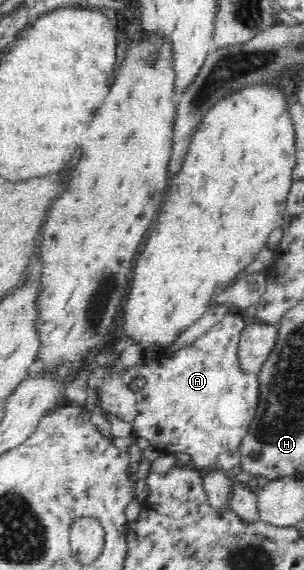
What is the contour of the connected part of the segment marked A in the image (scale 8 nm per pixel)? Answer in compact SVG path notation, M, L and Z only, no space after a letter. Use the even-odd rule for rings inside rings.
M231 311L199 339L178 351L165 355L164 350L155 359L142 359L140 365L116 371L112 365L100 367L90 373L88 387L98 394L98 403L106 413L120 417L132 425L131 435L144 438L164 454L188 453L191 465L200 468L213 467L224 451L238 450L243 437L249 430L258 403L259 383L257 375L244 373L236 355L238 339L248 317L242 312ZM144 379L140 389L130 389L130 383Z

